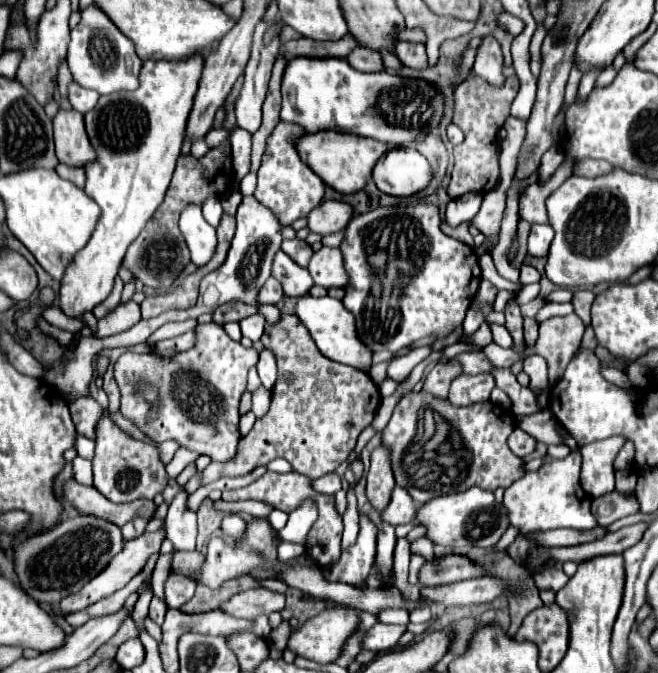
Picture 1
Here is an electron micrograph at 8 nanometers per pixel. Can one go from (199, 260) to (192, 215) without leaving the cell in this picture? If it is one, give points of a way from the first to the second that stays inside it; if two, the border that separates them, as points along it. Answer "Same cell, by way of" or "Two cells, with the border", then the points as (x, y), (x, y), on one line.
Same cell, by way of (195, 238)

